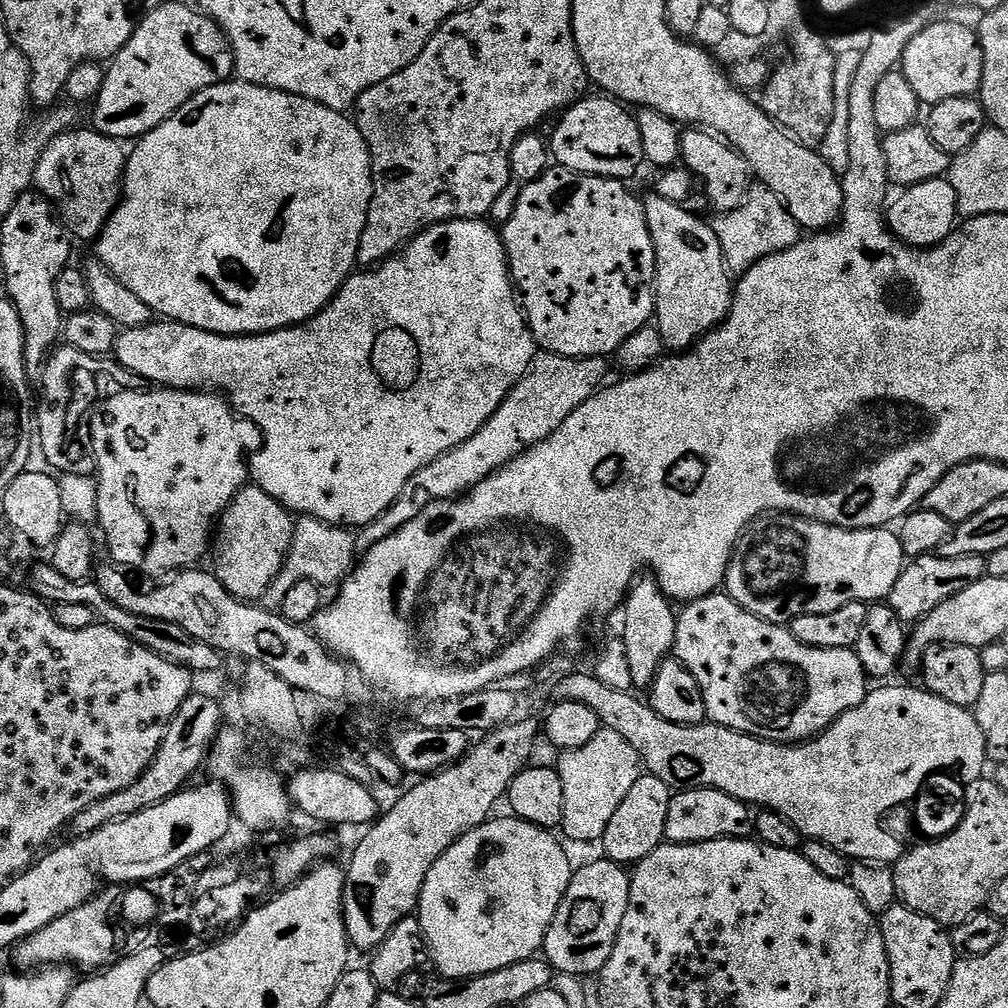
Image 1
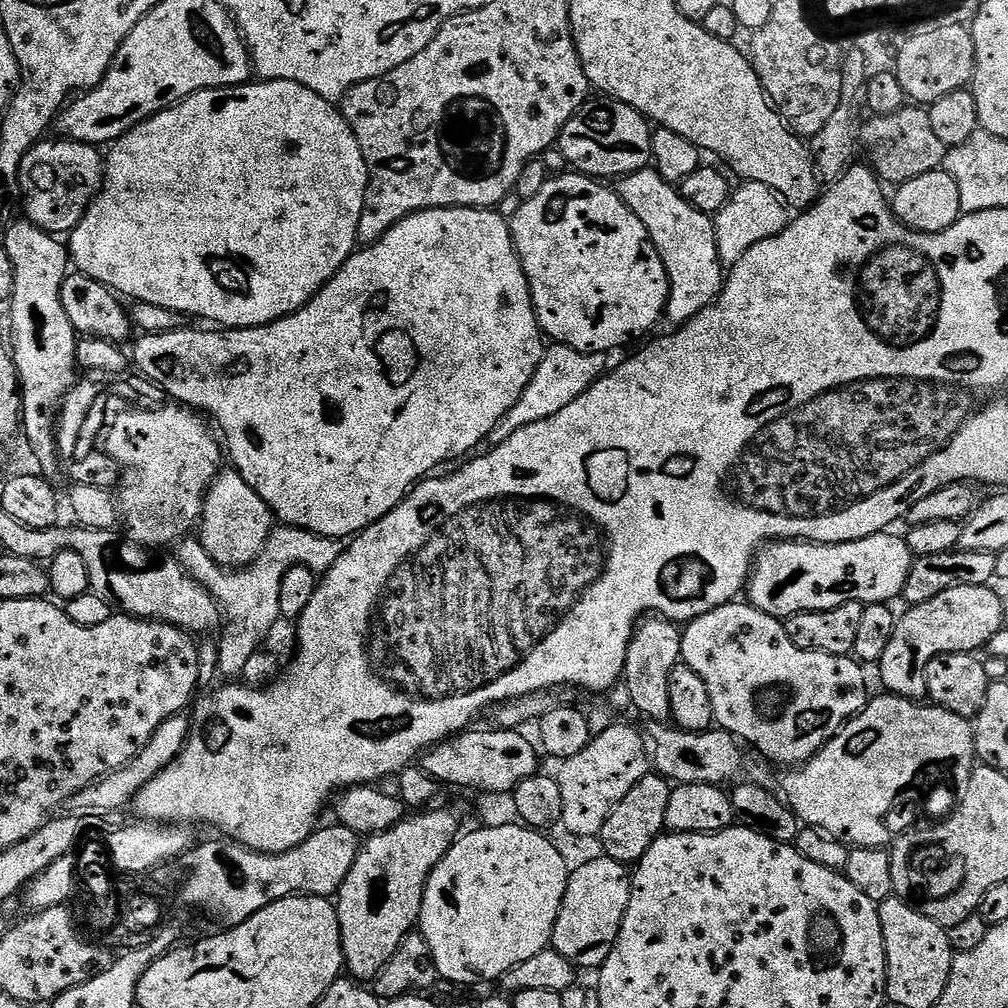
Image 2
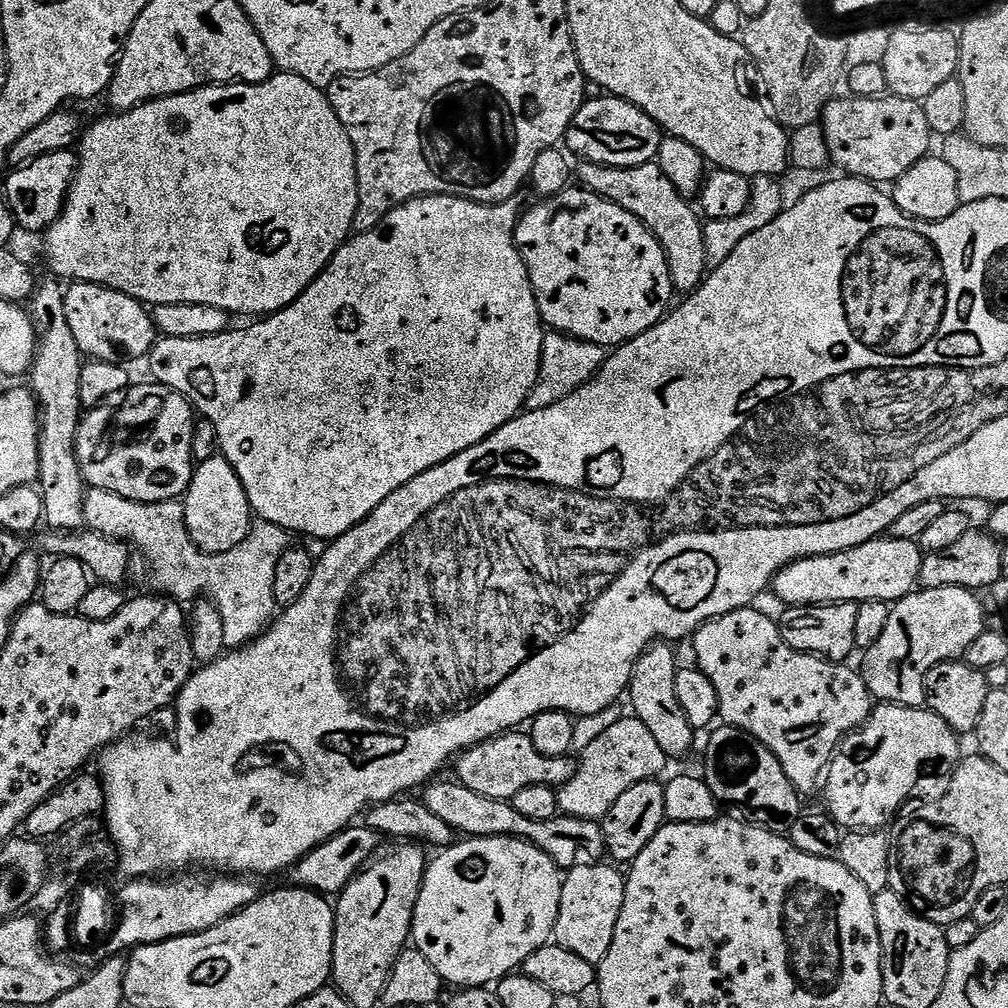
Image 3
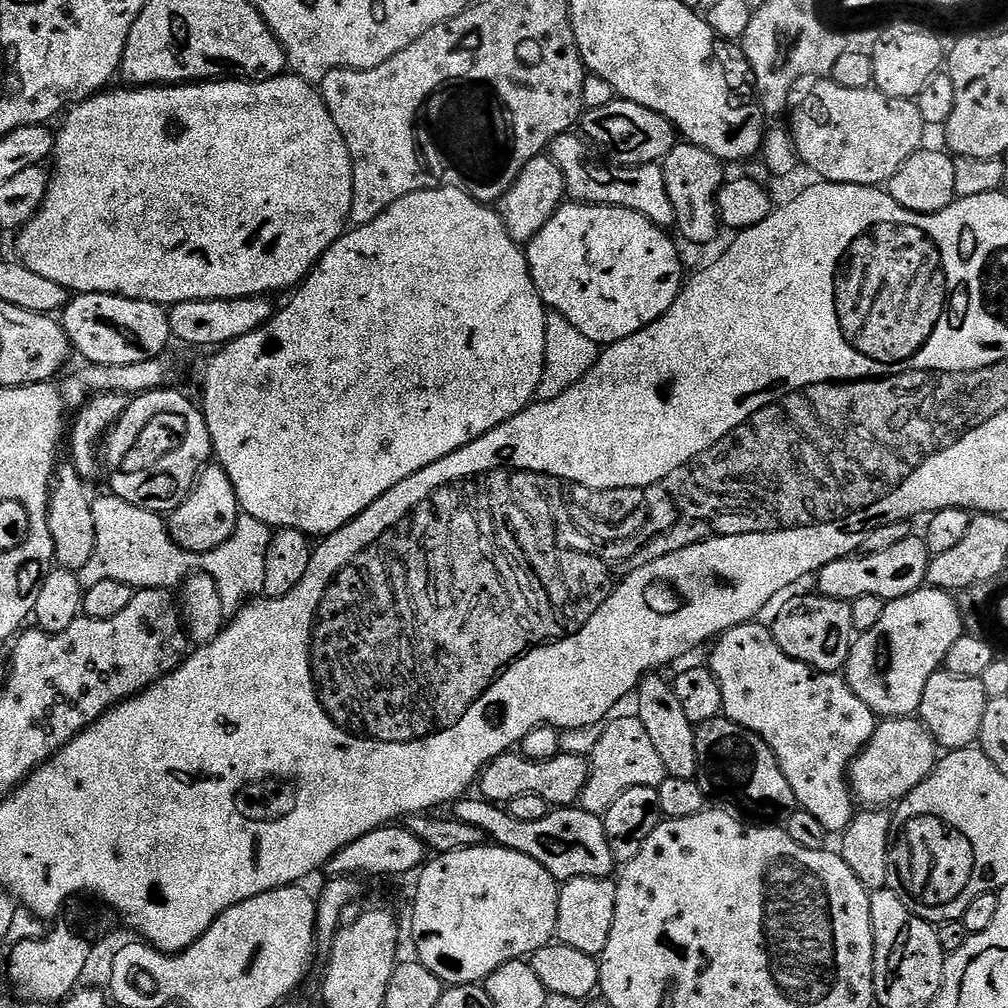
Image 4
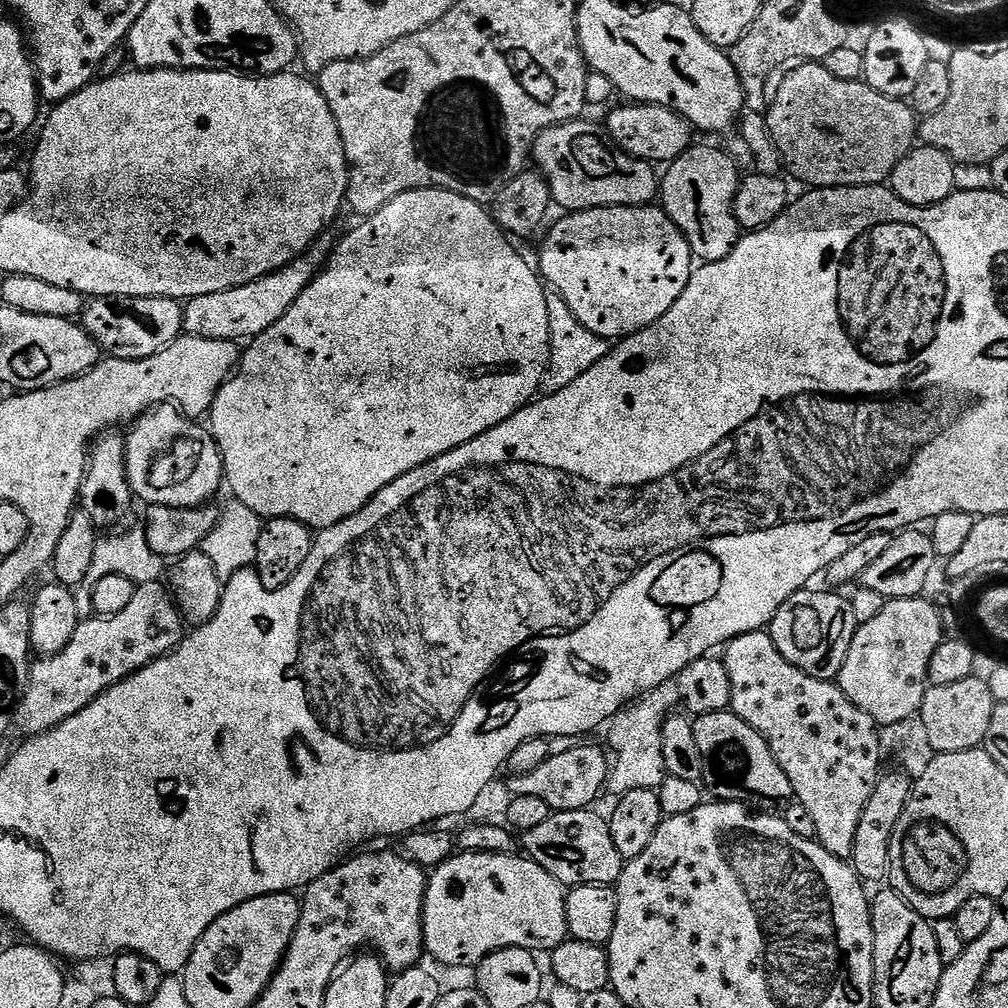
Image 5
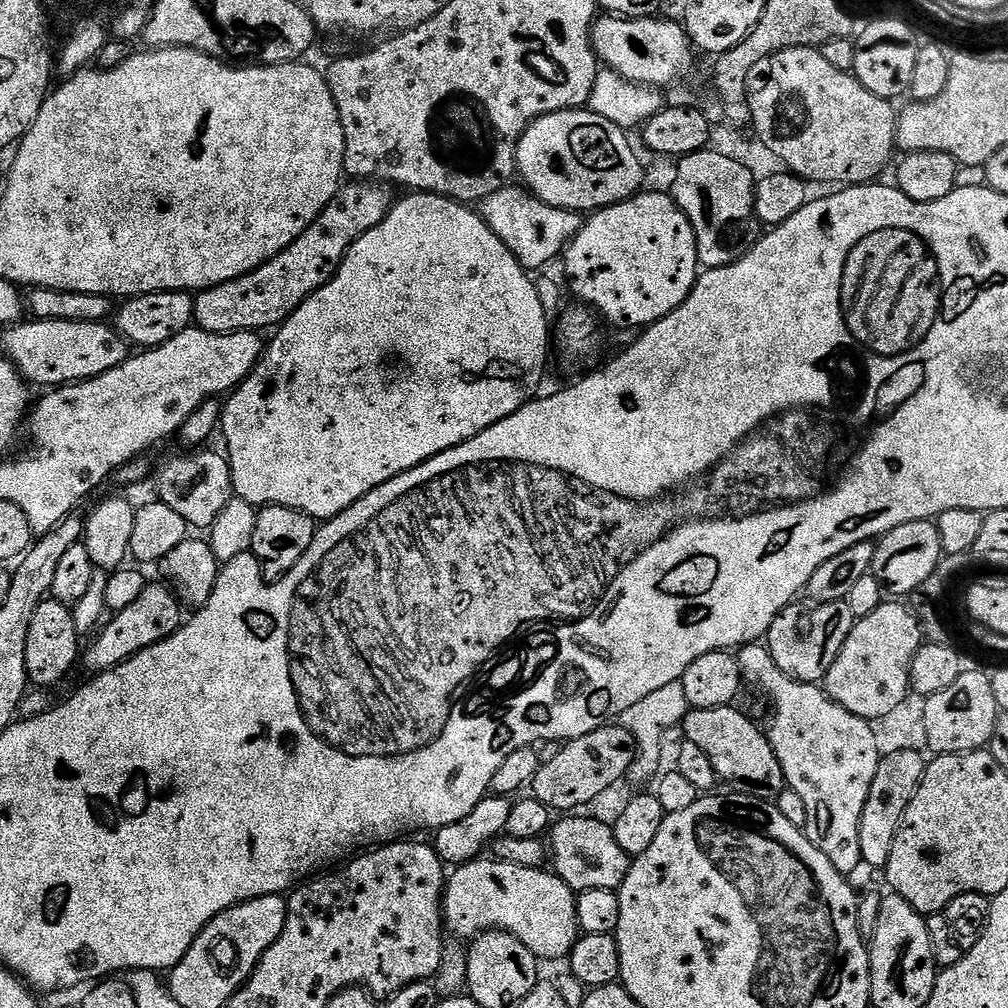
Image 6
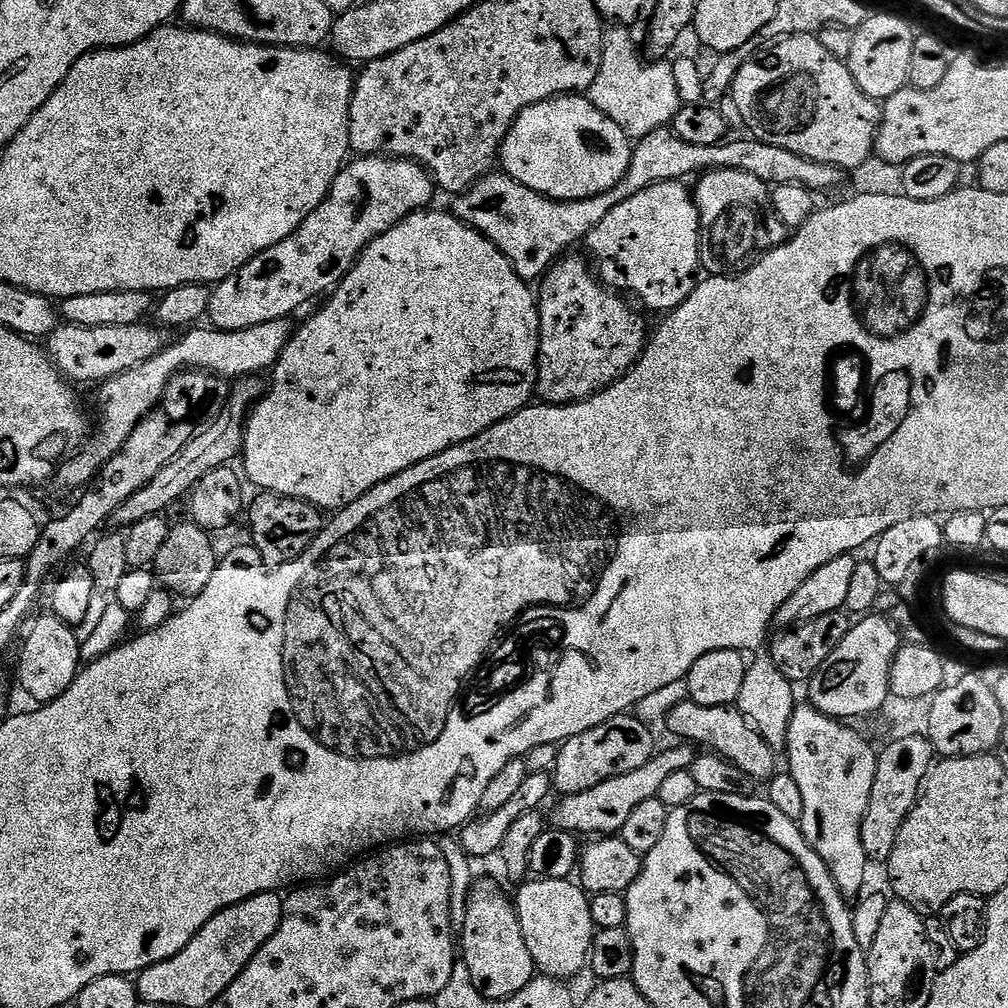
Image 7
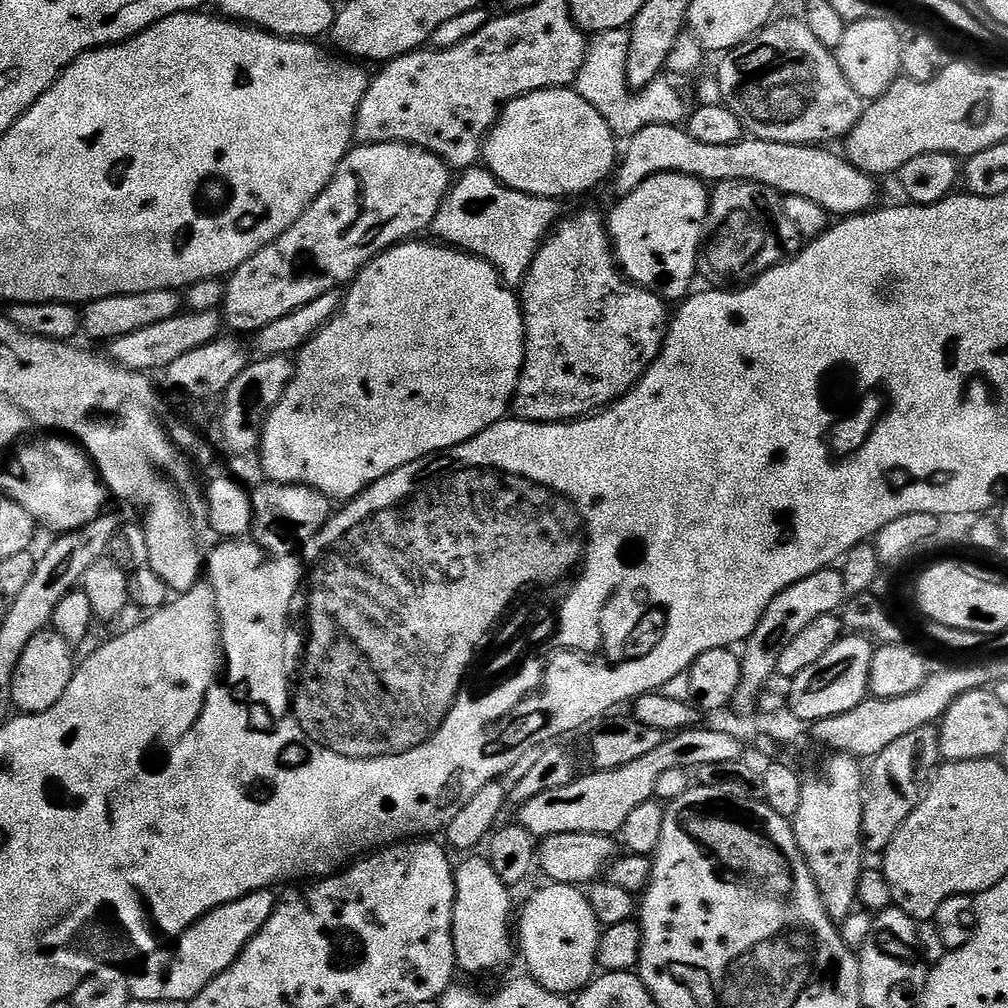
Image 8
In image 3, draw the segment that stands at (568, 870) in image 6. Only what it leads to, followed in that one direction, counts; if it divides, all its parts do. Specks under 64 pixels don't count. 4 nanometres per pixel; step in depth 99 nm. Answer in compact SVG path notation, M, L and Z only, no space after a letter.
M444 778L429 783L423 789L422 799L426 810L430 810L446 822L461 837L475 838L477 836L516 836L520 840L529 840L538 850L550 854L550 858L561 870L575 868L581 862L591 861L605 855L604 830L597 821L583 820L557 814L554 819L538 822L530 818L522 818L511 803L498 798L486 798L482 794L474 794L466 785L459 782L447 784Z

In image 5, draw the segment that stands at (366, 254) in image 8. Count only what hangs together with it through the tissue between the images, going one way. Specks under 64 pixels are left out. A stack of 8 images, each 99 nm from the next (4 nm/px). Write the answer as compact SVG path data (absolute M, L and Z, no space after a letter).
M325 234L308 249L304 255L291 260L284 268L272 272L269 276L258 278L246 286L222 290L218 294L202 294L184 304L184 332L198 338L218 338L219 340L243 341L243 336L255 338L261 336L278 318L298 302L298 294L310 286L316 273L324 267L333 247L331 235Z

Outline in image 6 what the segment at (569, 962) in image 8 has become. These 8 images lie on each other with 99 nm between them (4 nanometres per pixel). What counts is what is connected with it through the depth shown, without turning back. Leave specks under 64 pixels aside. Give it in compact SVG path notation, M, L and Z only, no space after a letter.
M495 858L484 859L469 860L467 864L459 865L453 871L456 872L453 876L451 873L447 877L442 905L447 931L451 935L453 932L454 935L461 936L456 938L465 940L464 942L471 941L473 937L485 930L513 932L541 961L556 960L559 956L560 959L567 957L581 935L576 913L577 893L573 892L570 886L566 886L566 882L562 882L562 878L556 875L555 871L514 866Z

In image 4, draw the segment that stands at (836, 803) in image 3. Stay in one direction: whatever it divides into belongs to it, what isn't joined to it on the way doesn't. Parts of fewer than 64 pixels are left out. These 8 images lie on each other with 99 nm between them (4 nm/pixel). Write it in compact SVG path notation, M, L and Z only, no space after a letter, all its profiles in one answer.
M912 716L881 719L870 742L852 760L852 795L864 806L895 805L932 773L937 759L937 742L928 732L928 727L919 719Z

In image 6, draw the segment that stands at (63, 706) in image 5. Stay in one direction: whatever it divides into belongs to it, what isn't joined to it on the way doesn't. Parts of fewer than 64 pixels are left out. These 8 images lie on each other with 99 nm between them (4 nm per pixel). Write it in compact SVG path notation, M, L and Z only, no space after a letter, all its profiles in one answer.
M145 583L142 594L138 594L138 598L134 598L134 602L130 602L130 606L126 606L126 610L115 613L111 617L112 621L108 620L95 633L96 641L89 648L87 645L82 656L82 664L89 668L89 673L95 674L110 670L134 654L162 642L170 634L174 634L180 629L182 605L177 600L175 591L167 583L164 584Z

